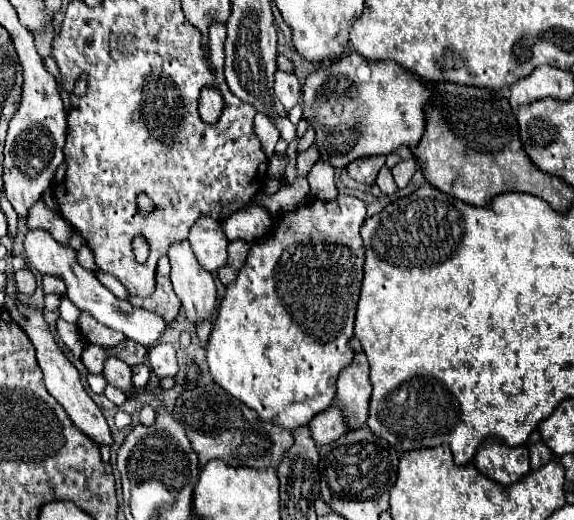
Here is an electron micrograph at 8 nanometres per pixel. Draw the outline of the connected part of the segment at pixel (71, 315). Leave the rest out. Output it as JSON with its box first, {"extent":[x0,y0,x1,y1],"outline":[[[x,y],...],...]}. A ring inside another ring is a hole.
{"extent":[59,296,81,324],"outline":[[[65,296],[61,298],[61,308],[59,308],[59,310],[61,310],[61,318],[67,320],[67,322],[73,322],[73,324],[77,322],[77,318],[79,318],[79,314],[81,314]]]}

